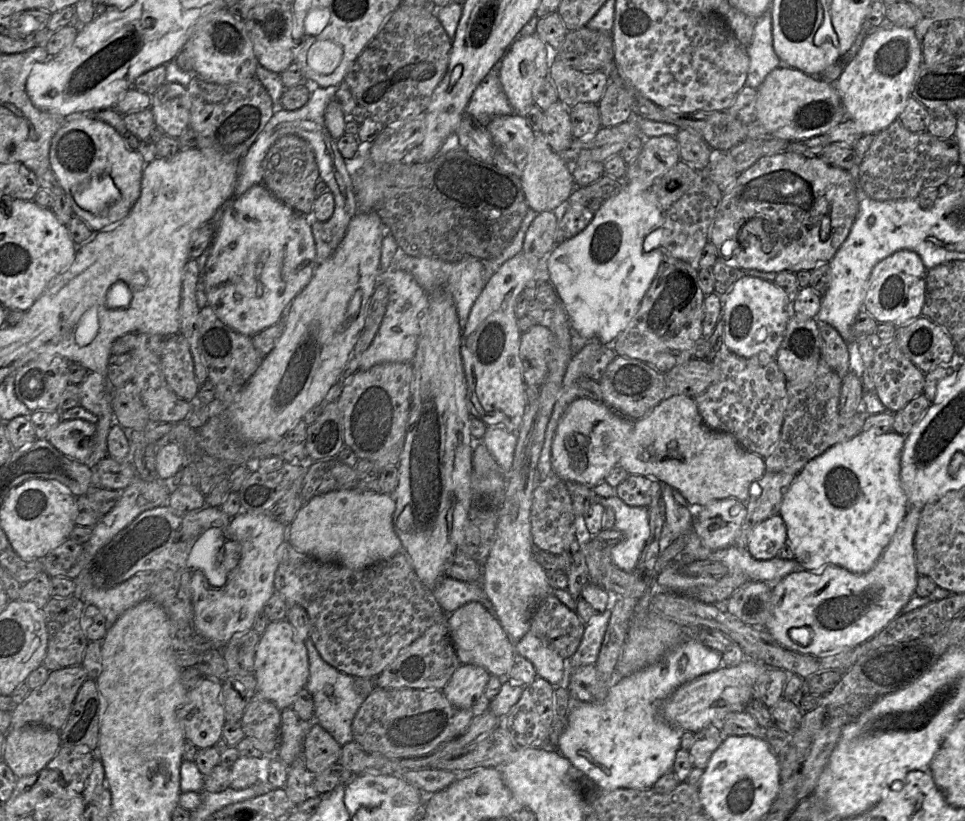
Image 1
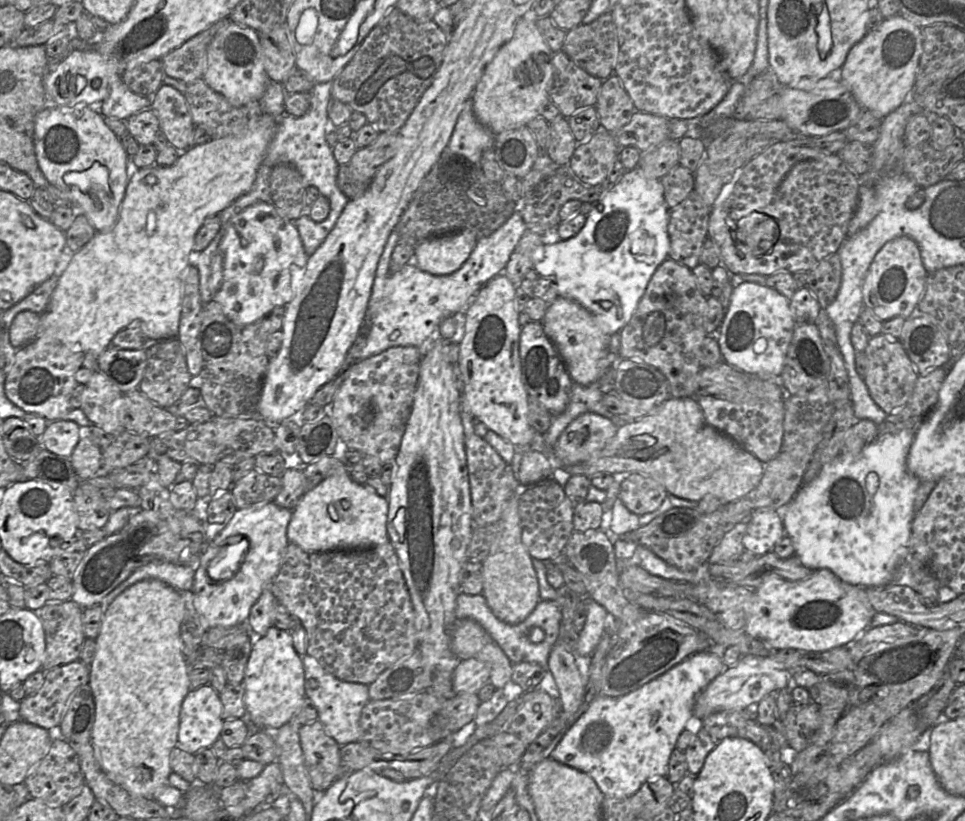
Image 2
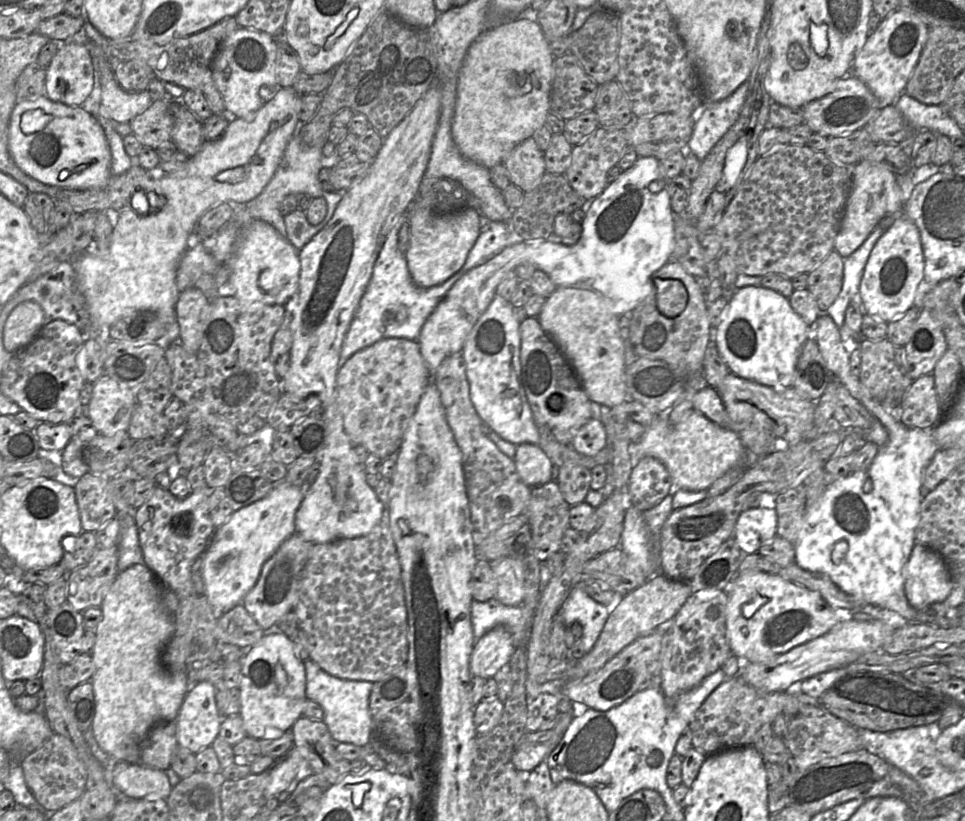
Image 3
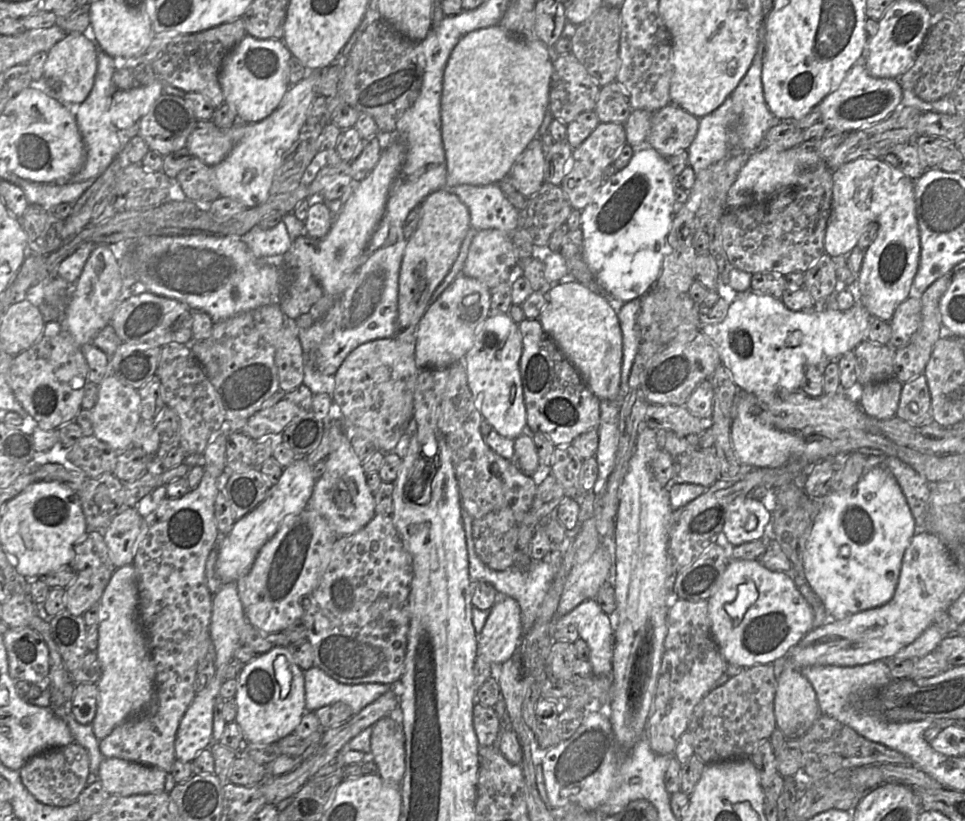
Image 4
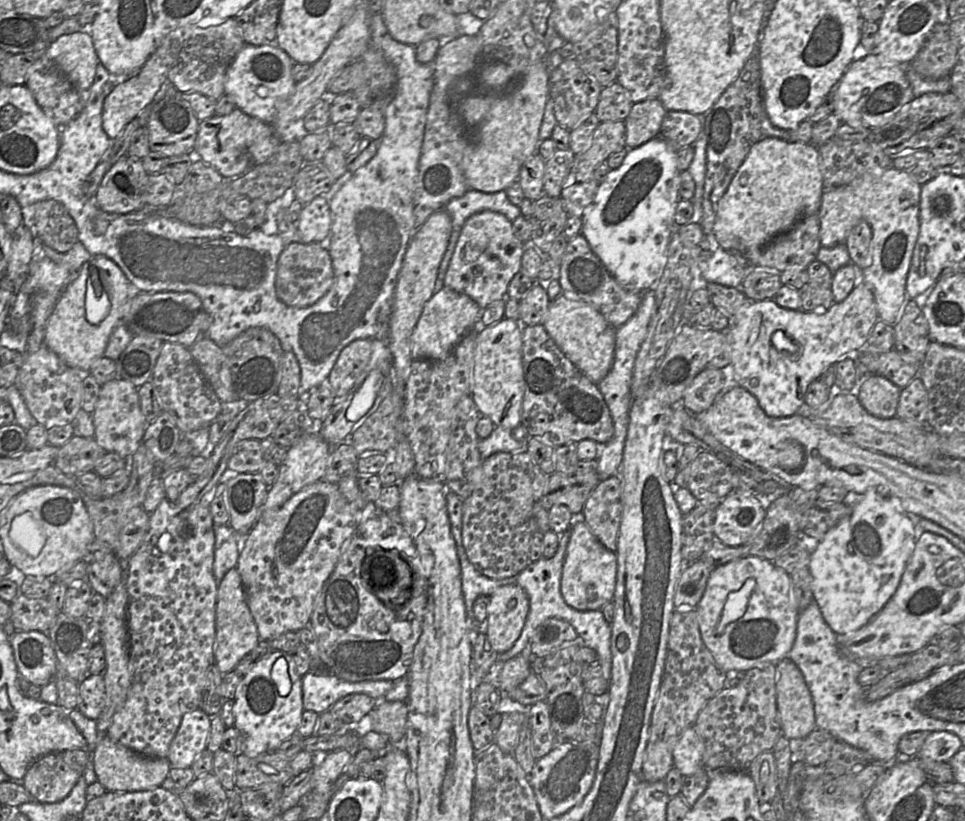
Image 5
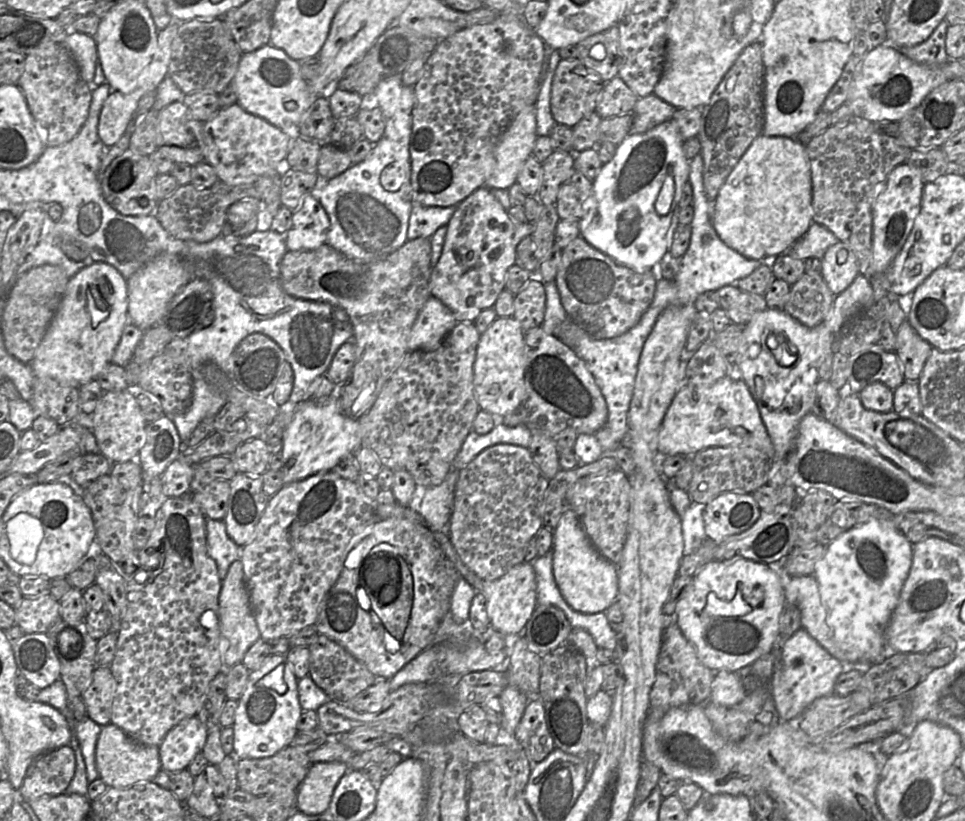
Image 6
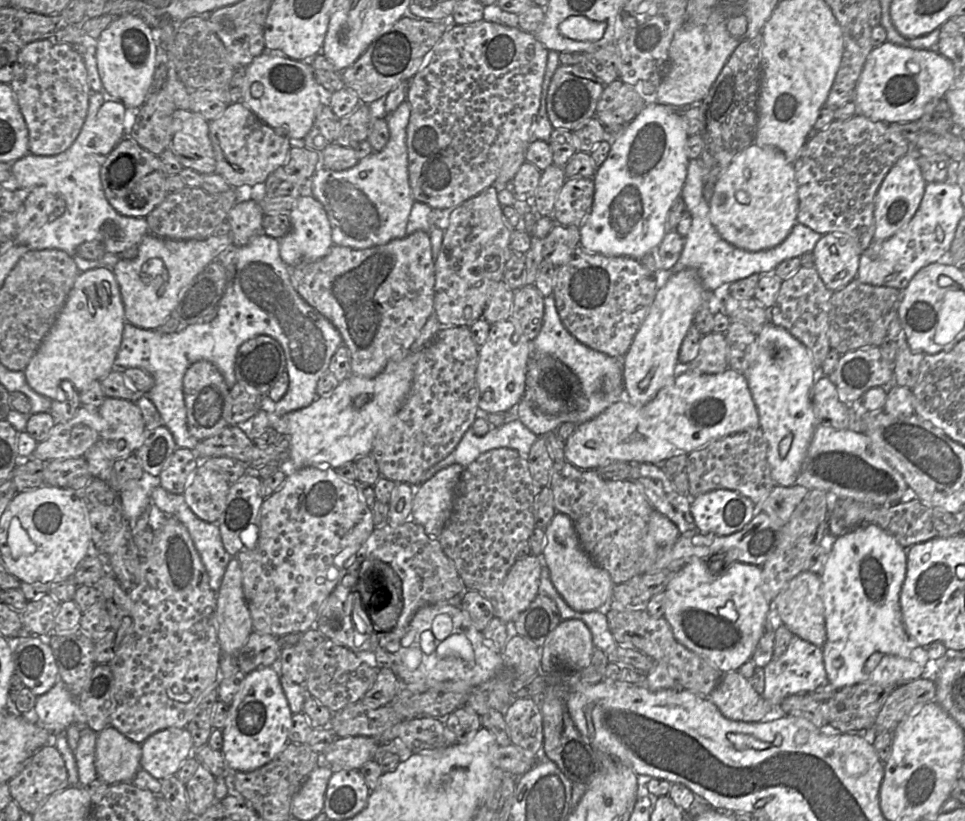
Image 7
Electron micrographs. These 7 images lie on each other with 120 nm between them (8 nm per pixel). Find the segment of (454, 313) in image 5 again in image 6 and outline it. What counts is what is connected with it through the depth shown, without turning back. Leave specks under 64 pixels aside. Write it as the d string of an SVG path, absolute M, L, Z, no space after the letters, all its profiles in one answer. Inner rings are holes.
M430 296L414 322L408 351L437 350L457 323L451 310L439 299Z

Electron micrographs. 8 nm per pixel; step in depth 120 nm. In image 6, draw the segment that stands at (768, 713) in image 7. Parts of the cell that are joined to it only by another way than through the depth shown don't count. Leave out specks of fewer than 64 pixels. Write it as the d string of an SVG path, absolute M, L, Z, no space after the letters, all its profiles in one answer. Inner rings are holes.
M716 671L711 686L709 701L722 705L733 706L741 702L747 695L743 684L735 672Z

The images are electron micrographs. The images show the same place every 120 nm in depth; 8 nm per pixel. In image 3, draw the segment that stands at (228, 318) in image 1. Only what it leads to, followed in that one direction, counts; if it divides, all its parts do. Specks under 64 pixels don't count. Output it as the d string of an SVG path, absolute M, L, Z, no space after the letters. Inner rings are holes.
M252 221L240 230L228 282L218 287L218 295L233 296L243 302L289 307L298 290L301 269L298 251L271 224Z

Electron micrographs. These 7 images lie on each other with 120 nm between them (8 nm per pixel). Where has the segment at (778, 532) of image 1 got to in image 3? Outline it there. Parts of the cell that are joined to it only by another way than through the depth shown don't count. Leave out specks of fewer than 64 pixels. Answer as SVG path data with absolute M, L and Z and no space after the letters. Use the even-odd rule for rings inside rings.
M762 506L742 511L735 524L733 539L743 554L758 553L759 548L777 535L775 509Z

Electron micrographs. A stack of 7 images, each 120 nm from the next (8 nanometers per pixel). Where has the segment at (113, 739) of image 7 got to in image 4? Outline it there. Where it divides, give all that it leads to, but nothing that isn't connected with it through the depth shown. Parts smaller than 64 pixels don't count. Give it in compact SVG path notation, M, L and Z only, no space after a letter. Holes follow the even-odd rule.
M104 758L98 779L114 796L133 796L164 791L167 773L161 769L118 758Z

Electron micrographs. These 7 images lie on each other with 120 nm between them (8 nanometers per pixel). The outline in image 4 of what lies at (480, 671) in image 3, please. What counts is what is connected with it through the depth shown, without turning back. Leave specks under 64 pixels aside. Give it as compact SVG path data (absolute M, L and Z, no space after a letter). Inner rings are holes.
M500 597L478 635L478 655L490 664L503 664L518 651L522 635L521 609L512 597Z

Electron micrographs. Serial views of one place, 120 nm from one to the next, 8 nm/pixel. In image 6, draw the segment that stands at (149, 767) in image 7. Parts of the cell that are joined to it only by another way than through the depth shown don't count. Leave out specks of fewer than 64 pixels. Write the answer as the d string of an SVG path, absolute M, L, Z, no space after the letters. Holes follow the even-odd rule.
M197 716L182 720L163 739L158 747L161 770L174 773L187 770L193 759L202 752L208 737L208 730Z

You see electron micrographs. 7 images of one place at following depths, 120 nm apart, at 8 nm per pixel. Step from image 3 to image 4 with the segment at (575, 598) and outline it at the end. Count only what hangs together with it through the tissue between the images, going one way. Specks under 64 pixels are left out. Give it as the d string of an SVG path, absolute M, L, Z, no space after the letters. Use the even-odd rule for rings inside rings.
M588 599L555 621L556 630L568 625L575 625L579 638L588 645L594 675L611 676L614 618L606 615L594 599Z

